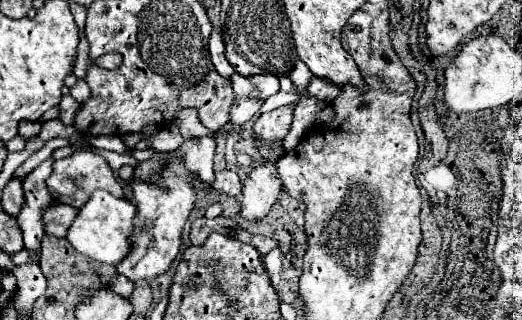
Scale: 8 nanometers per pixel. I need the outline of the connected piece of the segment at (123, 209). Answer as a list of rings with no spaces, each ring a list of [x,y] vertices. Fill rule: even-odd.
[[[98,189],[96,193],[92,193],[90,201],[80,209],[76,221],[68,229],[66,239],[72,243],[74,249],[92,257],[94,261],[118,265],[132,249],[134,217],[136,217],[136,205],[132,205],[126,199],[116,199],[108,191]]]

